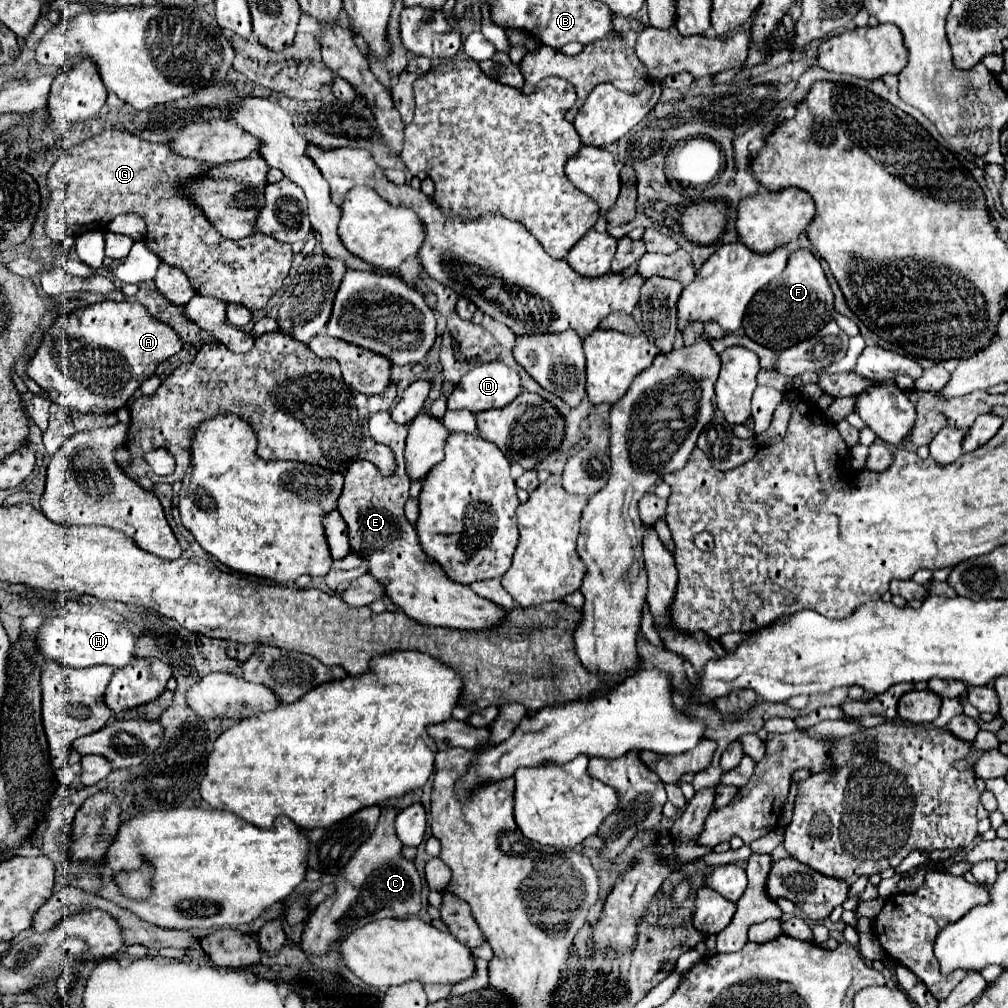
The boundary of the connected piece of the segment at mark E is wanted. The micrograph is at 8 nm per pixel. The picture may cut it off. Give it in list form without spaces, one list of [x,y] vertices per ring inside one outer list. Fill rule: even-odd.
[[[375,412],[369,416],[369,434],[373,440],[393,448],[399,470],[397,476],[385,480],[371,462],[355,462],[347,468],[337,508],[347,524],[351,552],[367,562],[369,574],[385,588],[385,596],[413,620],[447,628],[485,628],[485,624],[493,624],[493,620],[497,620],[505,610],[491,600],[481,598],[469,586],[449,580],[443,568],[425,556],[419,546],[415,526],[403,514],[403,504],[409,498],[411,484],[403,458],[407,426],[395,424],[389,412]]]

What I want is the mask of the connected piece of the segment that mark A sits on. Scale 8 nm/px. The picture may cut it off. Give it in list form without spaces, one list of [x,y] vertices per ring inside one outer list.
[[[67,300],[59,302],[57,324],[45,330],[35,356],[25,364],[27,376],[35,380],[43,390],[47,390],[49,398],[61,406],[93,414],[117,412],[121,406],[127,404],[127,400],[141,386],[141,382],[155,374],[157,366],[163,360],[181,350],[181,340],[177,332],[171,326],[151,318],[149,312],[137,302],[105,300],[77,310],[67,310],[67,304]]]

